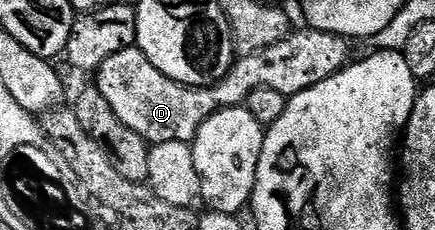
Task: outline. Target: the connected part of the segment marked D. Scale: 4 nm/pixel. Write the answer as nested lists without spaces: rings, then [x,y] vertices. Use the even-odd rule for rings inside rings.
[[[302,28],[296,33],[295,30],[288,32],[287,38],[281,43],[273,43],[273,47],[240,56],[225,79],[205,89],[194,89],[169,79],[157,71],[157,67],[153,67],[153,63],[149,63],[147,56],[137,47],[109,55],[109,59],[105,59],[94,74],[93,85],[101,91],[101,95],[105,95],[109,107],[113,107],[113,115],[117,115],[129,131],[137,131],[148,146],[191,143],[197,131],[201,131],[201,123],[205,123],[205,119],[222,109],[246,106],[249,95],[253,95],[257,87],[273,87],[273,91],[281,91],[290,99],[347,68],[352,60],[348,38],[320,29]]]

